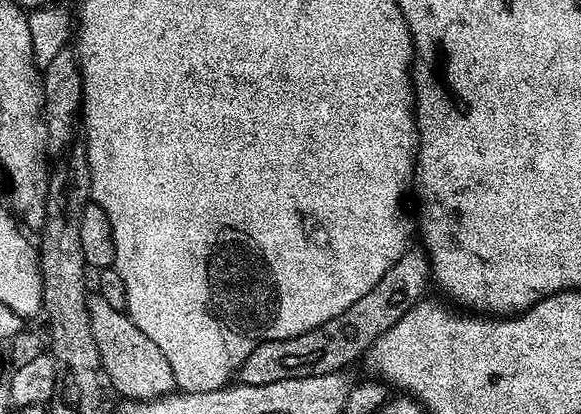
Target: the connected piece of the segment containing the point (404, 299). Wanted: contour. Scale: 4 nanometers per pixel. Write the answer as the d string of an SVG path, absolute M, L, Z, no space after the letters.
M406 249L405 255L383 272L379 284L375 284L367 296L359 296L351 308L339 312L335 320L327 320L327 324L319 324L319 328L311 328L311 332L287 340L267 340L251 348L251 356L247 356L239 371L240 385L276 384L279 380L335 374L349 368L345 366L351 365L356 358L364 359L375 340L379 340L387 328L395 328L399 319L407 316L412 306L426 297L425 285L431 282L429 255L424 249L413 249Z

